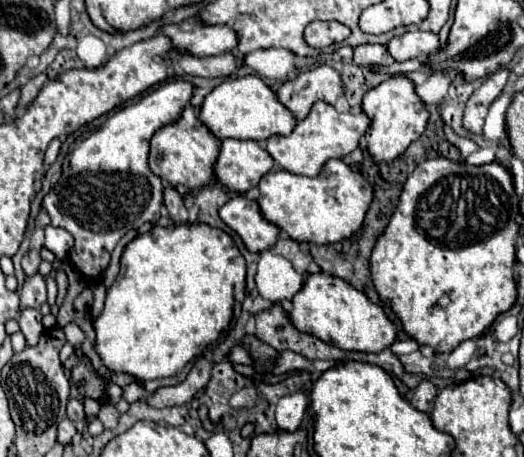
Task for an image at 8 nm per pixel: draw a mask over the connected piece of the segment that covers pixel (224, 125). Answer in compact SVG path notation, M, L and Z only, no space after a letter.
M245 76L245 78L219 84L205 98L199 118L219 140L225 140L225 138L267 140L271 134L287 136L297 126L293 112L279 102L277 94L259 76Z

